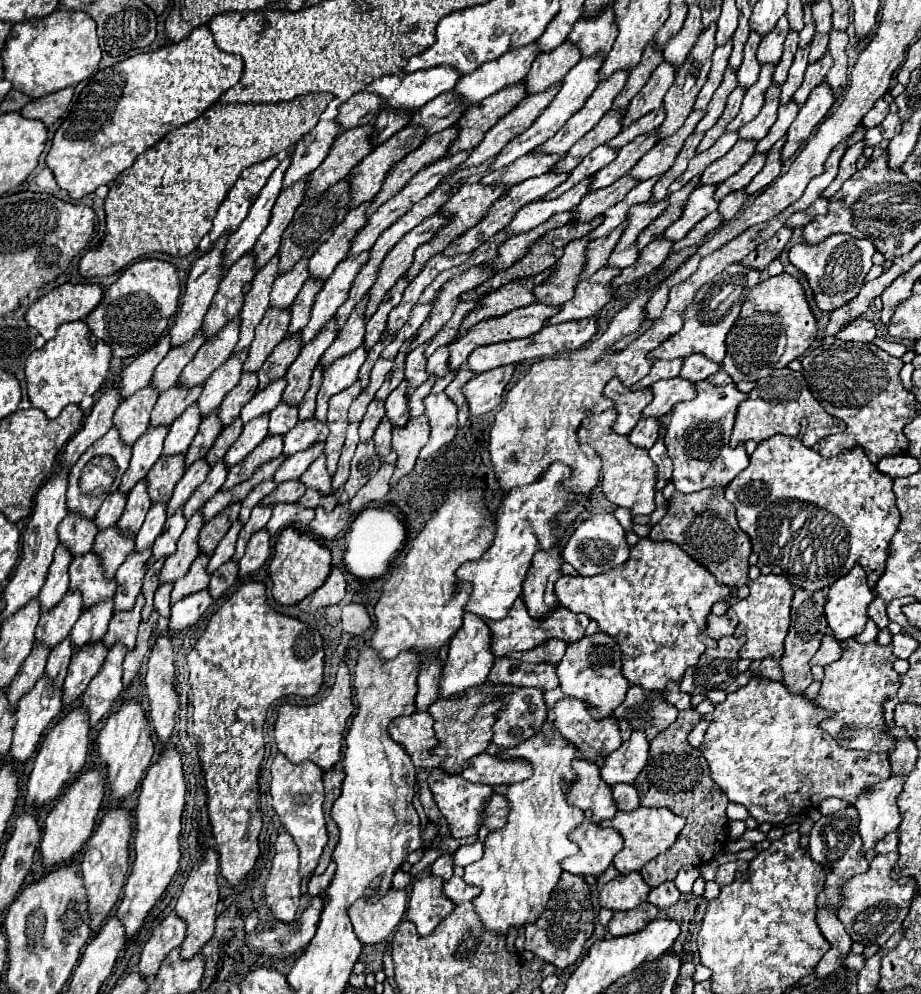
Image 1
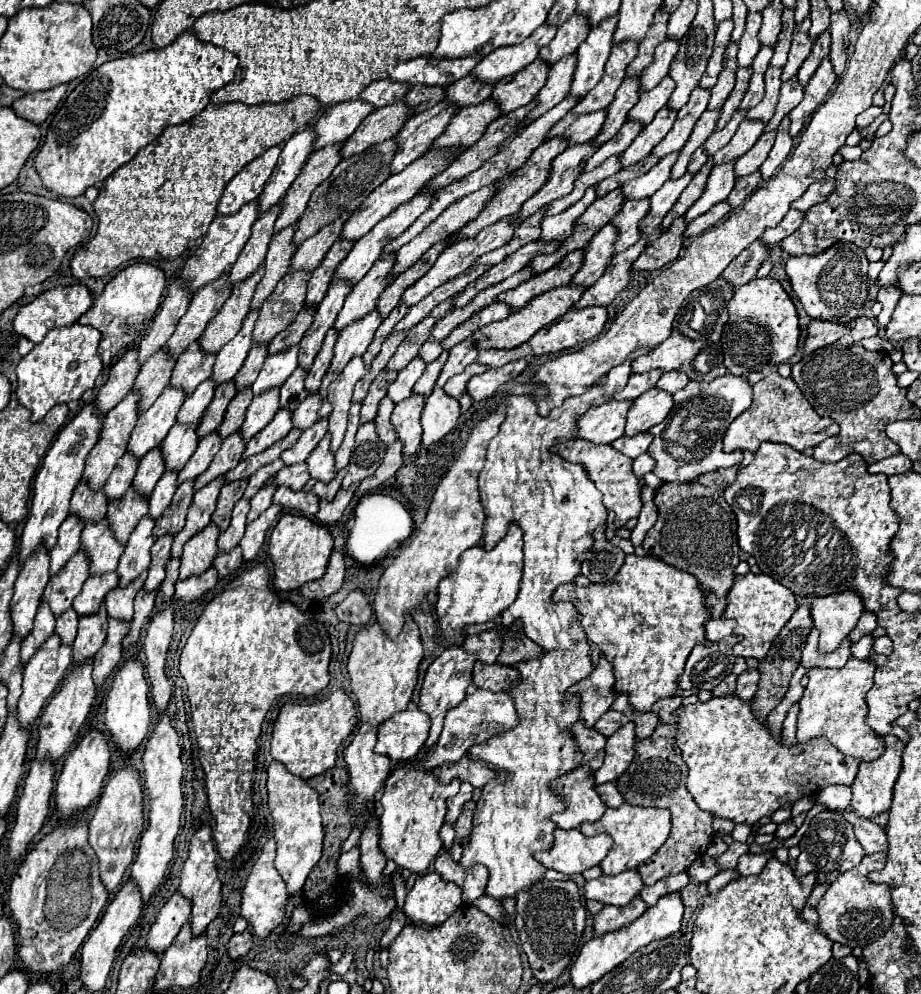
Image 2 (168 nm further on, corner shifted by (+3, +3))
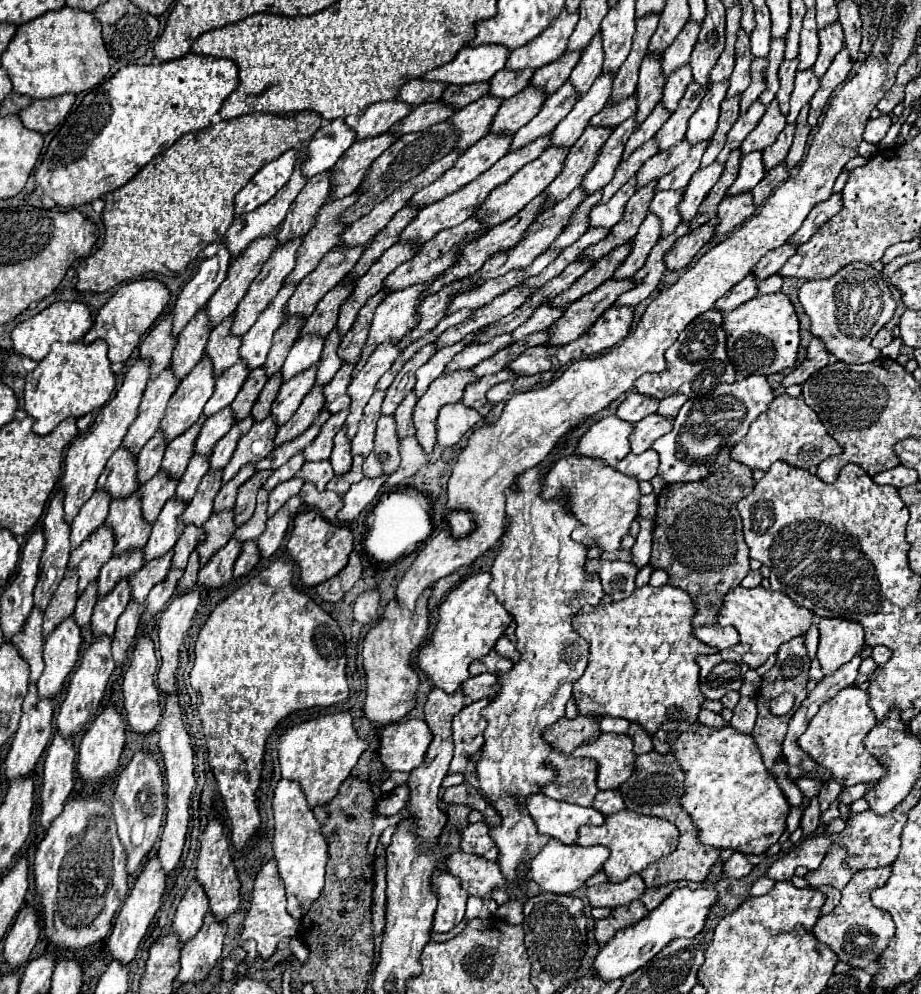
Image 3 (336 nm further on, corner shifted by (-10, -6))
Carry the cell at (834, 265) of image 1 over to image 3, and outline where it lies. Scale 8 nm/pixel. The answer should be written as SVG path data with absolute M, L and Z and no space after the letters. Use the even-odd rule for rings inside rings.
M853 262L841 268L833 278L805 282L799 290L799 302L811 320L811 334L825 344L829 354L845 364L865 364L879 356L871 340L897 310L887 280L865 262Z

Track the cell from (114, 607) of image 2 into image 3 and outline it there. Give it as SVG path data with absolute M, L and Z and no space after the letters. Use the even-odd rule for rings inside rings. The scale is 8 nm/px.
M169 550L167 554L147 562L141 570L137 570L135 574L131 574L129 584L131 584L131 598L135 598L137 602L145 602L149 590L161 582L165 578L165 574L169 572L171 566L171 558L173 558L173 550Z

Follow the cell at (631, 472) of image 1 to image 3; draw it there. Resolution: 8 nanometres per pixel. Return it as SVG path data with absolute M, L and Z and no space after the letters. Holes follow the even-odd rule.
M567 456L557 460L543 480L541 490L543 500L557 500L565 504L565 508L577 518L579 528L573 530L571 538L583 546L597 546L601 550L613 552L619 550L621 538L629 534L631 522L639 514L639 482L633 478L623 478L623 474L615 474L613 468L603 468L593 458L577 458Z

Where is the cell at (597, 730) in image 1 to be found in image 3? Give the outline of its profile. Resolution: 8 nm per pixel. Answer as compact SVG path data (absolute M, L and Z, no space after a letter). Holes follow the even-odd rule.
M549 754L545 758L545 766L555 770L553 782L541 788L553 800L563 800L577 806L591 806L597 794L597 772L595 762L589 758L573 758L563 754Z

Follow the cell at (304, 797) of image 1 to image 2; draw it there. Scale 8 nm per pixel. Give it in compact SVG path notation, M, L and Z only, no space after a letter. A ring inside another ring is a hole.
M272 761L268 767L268 809L274 817L274 839L278 843L276 855L276 869L286 881L288 893L298 893L312 871L312 867L322 857L322 817L320 817L320 803L318 793L298 775L292 775L280 761Z

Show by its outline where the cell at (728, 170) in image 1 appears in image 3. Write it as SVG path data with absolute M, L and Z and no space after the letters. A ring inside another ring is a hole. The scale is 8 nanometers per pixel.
M775 98L767 106L767 112L759 120L759 124L743 140L743 144L741 144L743 156L749 154L749 152L753 152L753 150L765 150L769 144L773 144L775 138L777 138L777 134L785 128L785 124L787 124L787 120L779 112L779 104L777 104L777 98Z

